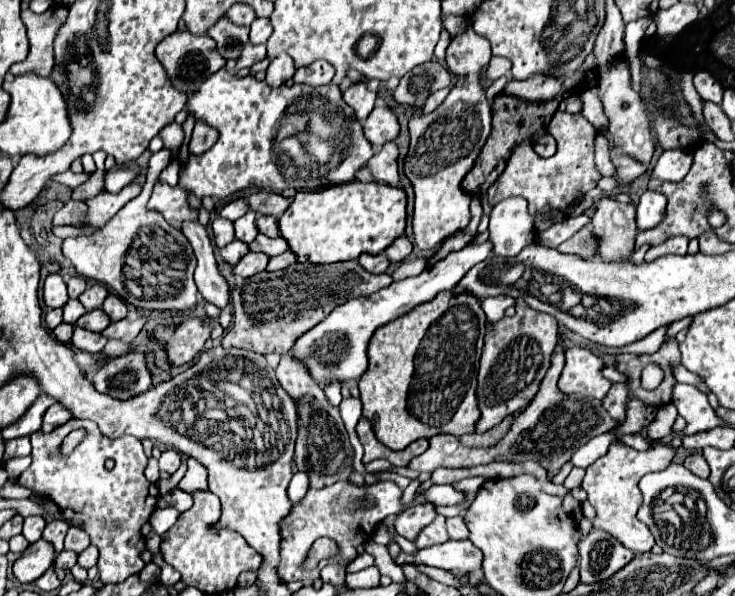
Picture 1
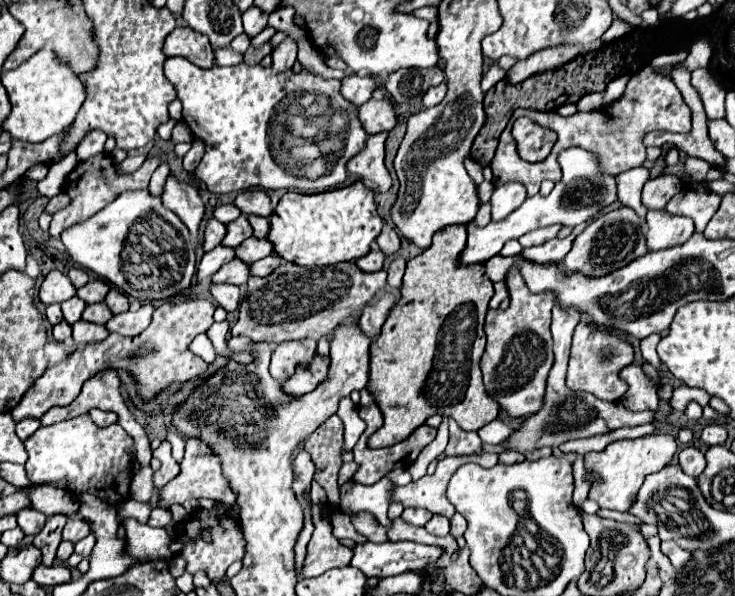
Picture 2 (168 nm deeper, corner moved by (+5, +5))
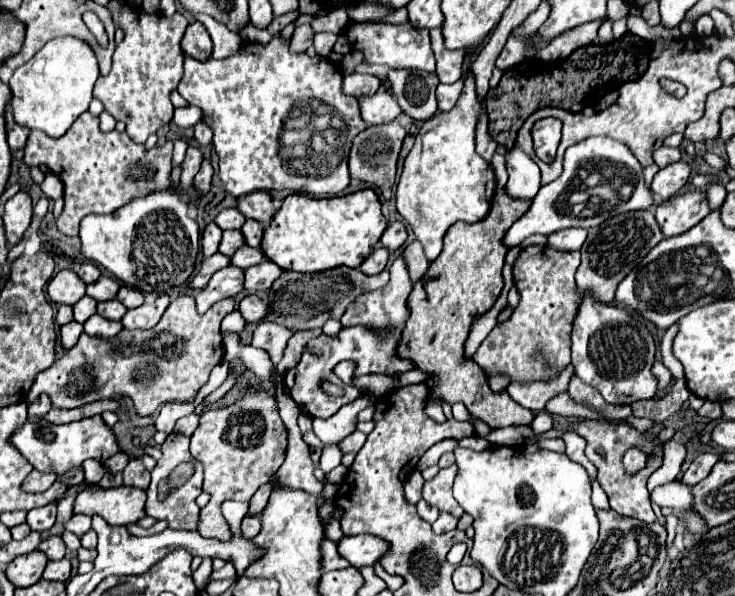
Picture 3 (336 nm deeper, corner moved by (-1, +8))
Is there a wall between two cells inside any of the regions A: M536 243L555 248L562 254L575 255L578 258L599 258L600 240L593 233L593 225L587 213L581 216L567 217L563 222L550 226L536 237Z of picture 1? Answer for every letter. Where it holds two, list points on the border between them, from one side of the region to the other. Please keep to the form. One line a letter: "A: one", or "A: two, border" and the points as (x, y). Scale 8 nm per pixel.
A: two, border (589, 223), (583, 225), (565, 239), (557, 248)

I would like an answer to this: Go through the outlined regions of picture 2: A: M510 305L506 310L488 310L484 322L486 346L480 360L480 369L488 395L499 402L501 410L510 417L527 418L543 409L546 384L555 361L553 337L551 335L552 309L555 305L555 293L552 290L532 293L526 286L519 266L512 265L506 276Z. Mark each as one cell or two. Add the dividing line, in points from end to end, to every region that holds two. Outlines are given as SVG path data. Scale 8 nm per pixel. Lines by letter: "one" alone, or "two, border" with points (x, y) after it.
A: one

